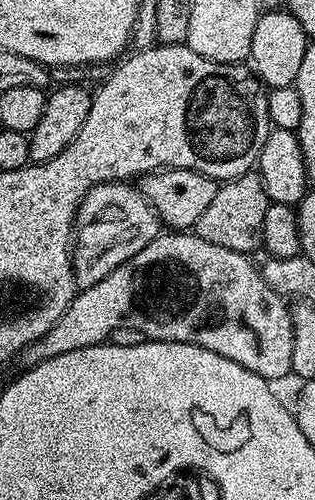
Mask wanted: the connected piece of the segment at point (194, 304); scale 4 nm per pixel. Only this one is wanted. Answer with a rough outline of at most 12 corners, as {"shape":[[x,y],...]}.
{"shape":[[157,235],[80,288],[36,365],[115,329],[270,381],[290,304],[246,252]]}

